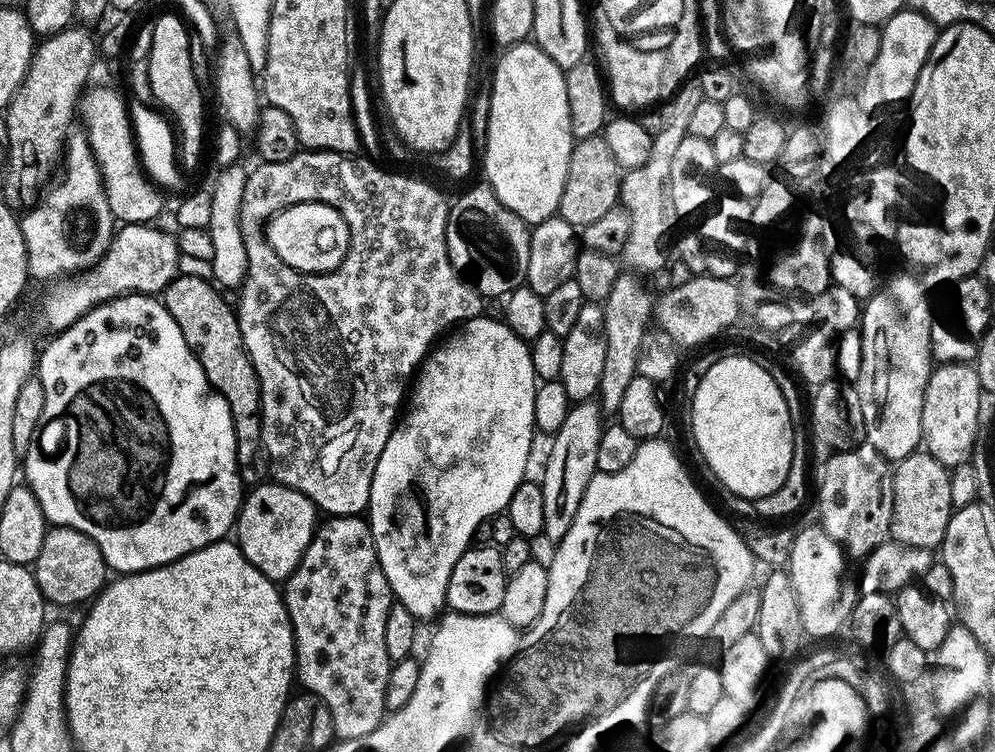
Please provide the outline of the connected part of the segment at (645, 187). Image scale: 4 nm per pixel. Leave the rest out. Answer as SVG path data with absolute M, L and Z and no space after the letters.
M695 83L686 85L676 96L676 105L673 106L672 113L668 116L668 121L666 121L660 129L655 129L652 145L650 146L650 154L644 159L644 164L637 168L627 169L627 171L623 173L620 181L620 197L618 199L618 204L619 207L627 212L630 218L630 230L628 231L628 237L622 249L622 264L623 267L624 264L628 267L625 269L631 270L633 273L645 274L644 272L656 272L660 267L662 267L661 269L665 267L664 235L671 230L672 220L675 221L677 219L674 206L668 197L668 186L666 183L668 178L668 167L670 166L670 162L674 159L677 146L681 144L682 138L687 133L690 113L694 110L694 106L698 106L698 102L701 99L701 91Z

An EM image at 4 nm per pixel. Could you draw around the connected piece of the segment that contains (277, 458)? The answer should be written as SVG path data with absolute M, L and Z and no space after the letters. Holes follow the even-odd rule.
M298 150L282 162L257 163L257 168L253 167L246 178L246 191L242 194L240 210L242 242L246 248L246 274L244 283L238 289L240 301L235 301L234 311L236 320L240 323L244 348L248 352L248 357L252 359L256 377L260 380L262 442L267 463L270 465L270 476L275 483L284 484L287 488L306 494L306 498L315 502L317 509L328 516L358 516L367 509L378 458L382 458L382 450L386 450L386 442L401 415L402 405L405 403L414 373L441 334L447 333L449 329L463 321L475 320L485 311L485 301L480 293L456 271L450 262L450 254L446 246L446 222L450 204L449 201L444 201L443 194L434 185L427 184L416 176L387 172L386 169L379 168L368 160L352 161L352 159L351 155L342 152ZM295 204L329 204L342 214L348 227L348 253L344 261L332 272L299 272L286 266L282 258L274 254L266 235L266 225L273 216Z

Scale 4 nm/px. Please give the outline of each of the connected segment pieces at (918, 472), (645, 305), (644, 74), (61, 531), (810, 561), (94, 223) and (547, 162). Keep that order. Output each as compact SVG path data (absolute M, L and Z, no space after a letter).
M926 450L911 452L895 465L892 474L891 539L906 546L939 549L953 514L950 472Z
M636 274L617 275L614 290L610 290L607 299L602 302L606 362L602 365L598 403L605 413L619 413L622 394L626 394L626 386L630 386L637 375L638 350L642 347L642 338L654 314L654 296L648 293L647 286L640 280L643 279Z
M590 14L590 32L594 37L594 44L600 47L600 56L604 59L602 72L606 77L606 91L611 103L617 109L644 108L656 96L660 88L660 79L666 76L666 56L663 51L648 52L644 48L637 48L630 40L624 39L614 26L604 26L606 14Z
M70 526L49 527L46 538L42 538L42 550L38 550L34 571L45 601L64 608L71 604L87 605L100 595L110 580L110 569L102 558L102 550L98 550L98 542Z
M823 526L800 528L794 546L786 561L786 571L792 580L792 589L798 598L805 637L832 636L840 627L849 623L852 606L858 599L858 588L848 577L849 557Z
M76 130L69 135L59 172L60 181L49 183L48 193L25 216L19 217L22 238L26 242L28 274L33 281L56 282L69 274L93 268L108 252L118 227L110 202L106 202L100 167L83 131Z
M534 42L513 44L503 49L504 57L496 64L496 73L492 76L492 97L488 100L488 137L484 140L484 172L488 187L494 190L494 194L506 205L515 216L519 216L525 224L535 226L543 220L549 220L557 215L560 210L562 198L562 186L566 186L566 170L570 166L570 154L574 137L570 126L570 108L566 102L566 82L564 81L565 69L559 68L551 58Z

